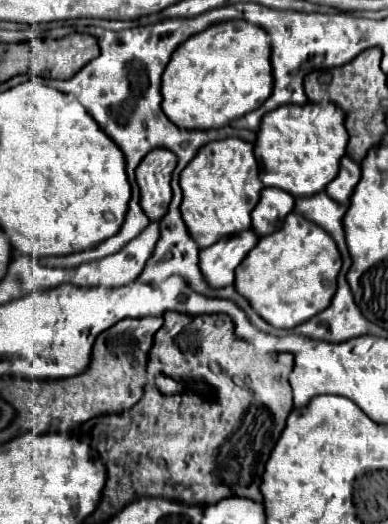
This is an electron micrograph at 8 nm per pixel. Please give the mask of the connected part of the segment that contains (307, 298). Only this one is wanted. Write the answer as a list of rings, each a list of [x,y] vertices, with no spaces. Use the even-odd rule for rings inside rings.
[[[291,212],[283,228],[263,236],[239,264],[235,288],[269,324],[277,328],[295,328],[331,304],[341,264],[335,240],[315,222]]]

